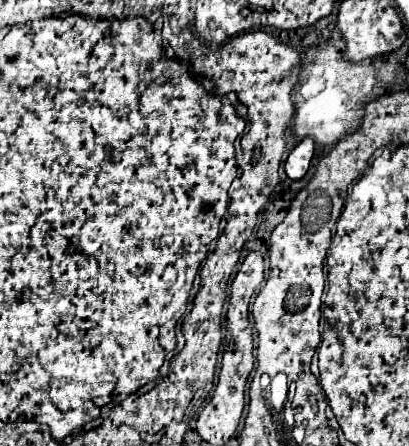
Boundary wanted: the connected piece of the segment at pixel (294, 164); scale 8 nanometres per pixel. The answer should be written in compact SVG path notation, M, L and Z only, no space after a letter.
M303 139L287 157L285 161L285 173L289 179L301 179L311 163L313 157L313 139Z

